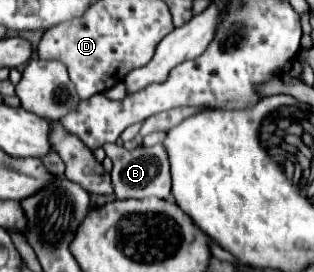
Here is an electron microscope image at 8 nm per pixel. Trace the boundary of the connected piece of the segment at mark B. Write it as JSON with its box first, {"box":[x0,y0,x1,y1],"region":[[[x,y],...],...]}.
{"box":[102,144,172,200],"region":[[[106,144],[102,146],[106,156],[112,158],[114,168],[112,168],[112,186],[114,186],[114,194],[118,200],[126,200],[126,198],[162,198],[162,200],[170,200],[172,192],[170,192],[170,162],[168,162],[168,154],[164,144],[156,144],[152,148],[138,148],[138,150],[126,150],[124,146],[116,146],[116,144]]]}

